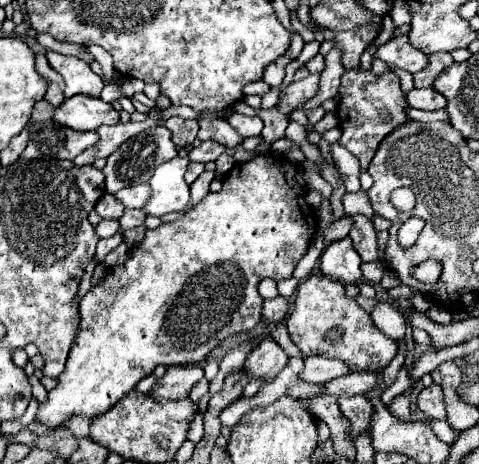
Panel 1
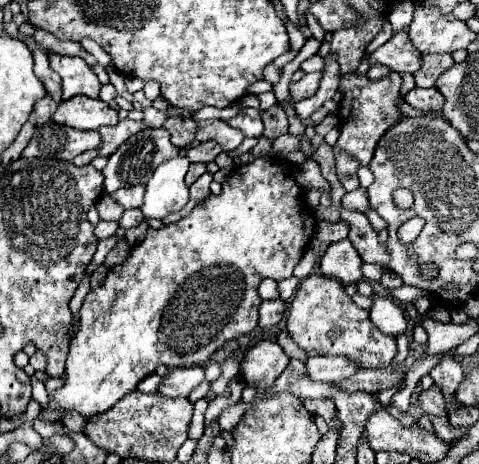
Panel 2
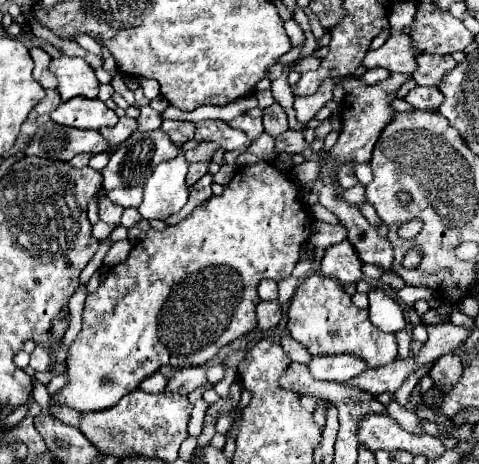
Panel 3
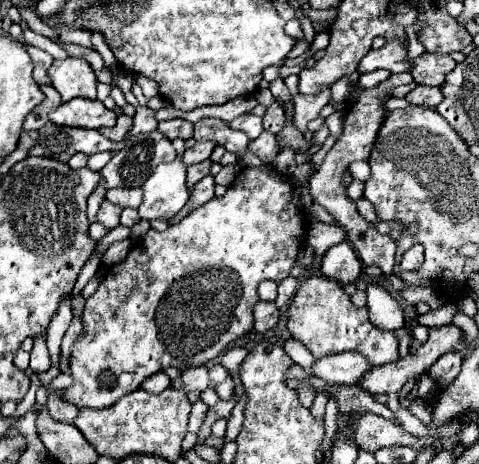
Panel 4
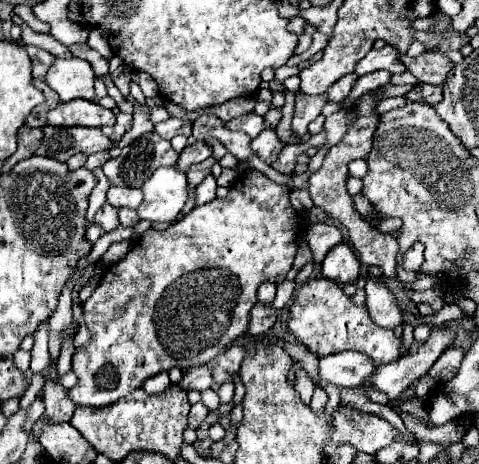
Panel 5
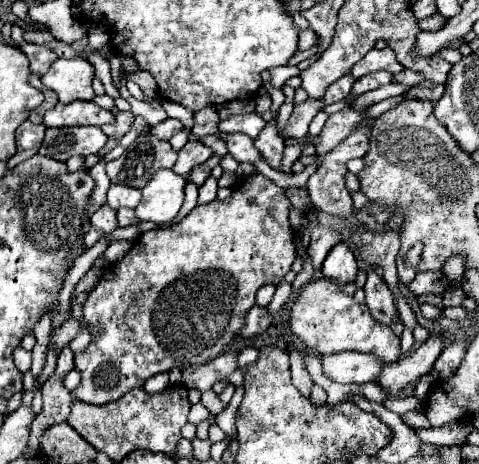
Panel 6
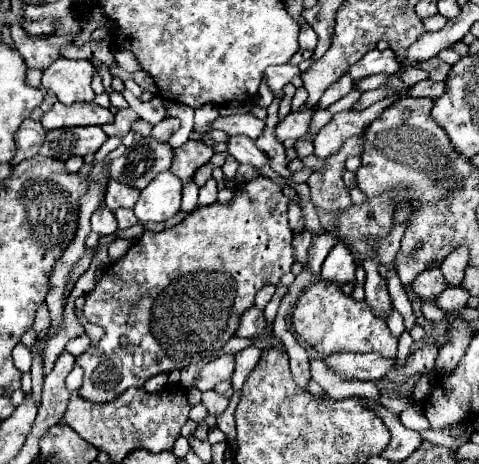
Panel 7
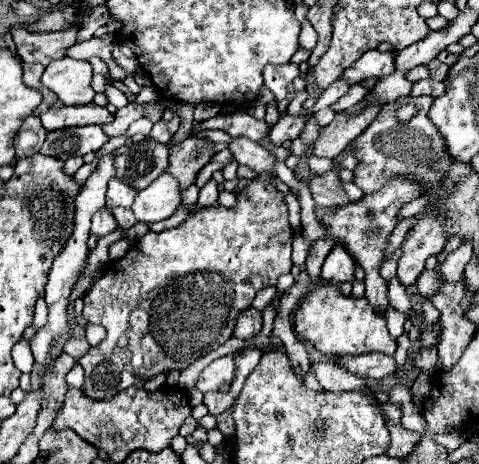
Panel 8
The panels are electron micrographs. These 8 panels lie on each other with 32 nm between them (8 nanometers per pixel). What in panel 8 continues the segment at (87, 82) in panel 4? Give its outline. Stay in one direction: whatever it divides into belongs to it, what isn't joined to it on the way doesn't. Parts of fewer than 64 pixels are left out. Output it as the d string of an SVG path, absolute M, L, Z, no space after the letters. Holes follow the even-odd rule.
M72 58L52 62L42 74L42 84L48 90L52 90L60 102L68 106L92 102L96 92L90 88L90 80L92 80L90 62Z

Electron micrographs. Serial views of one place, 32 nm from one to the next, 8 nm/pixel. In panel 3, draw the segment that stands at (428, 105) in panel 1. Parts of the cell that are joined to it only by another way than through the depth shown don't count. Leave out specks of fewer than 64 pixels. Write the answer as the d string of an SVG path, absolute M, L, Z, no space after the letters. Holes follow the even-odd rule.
M416 86L414 90L408 92L408 96L404 98L406 102L410 102L414 108L418 110L432 110L436 112L438 106L442 104L444 96L438 88L424 88L424 86Z

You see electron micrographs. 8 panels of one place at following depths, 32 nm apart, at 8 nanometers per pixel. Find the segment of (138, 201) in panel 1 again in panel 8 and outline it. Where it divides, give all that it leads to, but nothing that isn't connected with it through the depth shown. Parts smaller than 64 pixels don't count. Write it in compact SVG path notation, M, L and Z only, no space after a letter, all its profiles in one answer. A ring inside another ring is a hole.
M112 178L108 182L108 194L106 194L106 208L116 208L116 206L122 206L122 208L130 208L134 204L134 198L136 198L138 190L130 188L128 184Z

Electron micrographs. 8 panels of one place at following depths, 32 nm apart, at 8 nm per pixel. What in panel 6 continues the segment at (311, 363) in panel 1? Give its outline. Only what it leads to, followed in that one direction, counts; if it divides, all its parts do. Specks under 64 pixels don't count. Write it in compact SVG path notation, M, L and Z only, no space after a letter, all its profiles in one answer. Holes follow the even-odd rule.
M338 352L322 356L322 374L338 384L364 384L376 380L384 366L374 356L362 352Z

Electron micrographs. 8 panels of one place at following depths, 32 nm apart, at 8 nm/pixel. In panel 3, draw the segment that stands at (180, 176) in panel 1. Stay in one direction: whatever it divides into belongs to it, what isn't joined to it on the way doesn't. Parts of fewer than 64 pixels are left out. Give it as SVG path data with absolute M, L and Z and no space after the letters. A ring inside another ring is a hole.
M182 145L176 146L179 149L178 156L162 162L144 186L144 202L138 210L146 220L164 220L188 202L188 186L184 182L188 162L184 158Z

